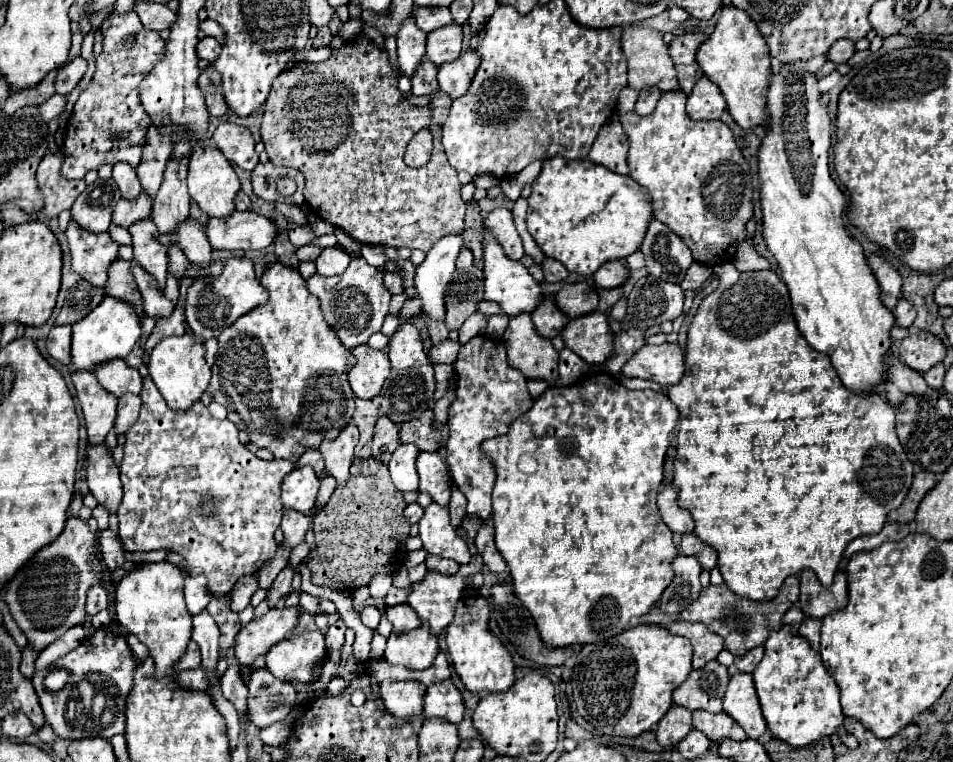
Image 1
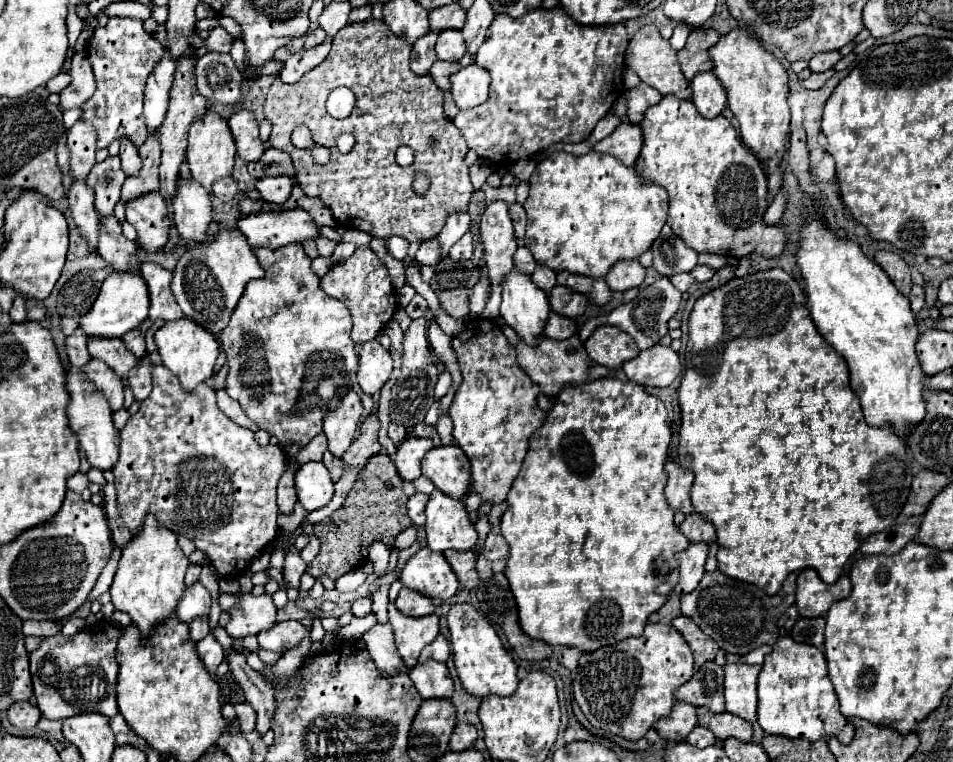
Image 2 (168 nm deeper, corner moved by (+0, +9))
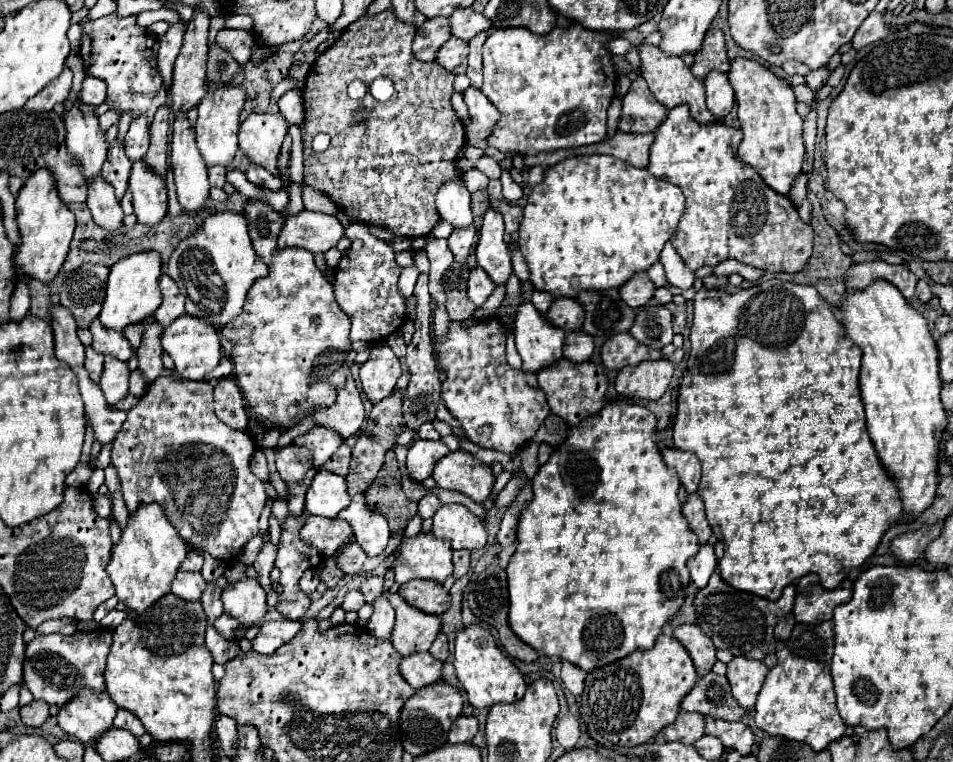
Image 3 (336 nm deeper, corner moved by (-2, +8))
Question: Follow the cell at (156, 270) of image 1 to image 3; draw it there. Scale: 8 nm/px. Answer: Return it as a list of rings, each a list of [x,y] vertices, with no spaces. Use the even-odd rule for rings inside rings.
[[[143,161],[133,163],[129,177],[135,217],[143,225],[157,225],[167,215],[167,191],[163,177],[155,175]]]

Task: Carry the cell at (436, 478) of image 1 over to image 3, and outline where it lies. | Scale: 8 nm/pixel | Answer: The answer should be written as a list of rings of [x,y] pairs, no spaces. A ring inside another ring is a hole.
[[[463,449],[451,451],[441,457],[431,477],[435,479],[437,487],[459,491],[477,503],[483,503],[489,497],[495,483],[491,469],[487,465],[481,465],[471,453]]]

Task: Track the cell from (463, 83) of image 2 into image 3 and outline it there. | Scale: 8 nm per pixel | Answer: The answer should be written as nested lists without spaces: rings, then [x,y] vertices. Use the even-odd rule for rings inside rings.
[[[473,85],[467,87],[467,91],[463,91],[463,101],[465,101],[465,105],[469,109],[469,117],[473,121],[473,125],[465,131],[465,139],[469,145],[485,149],[487,147],[485,137],[497,123],[499,111],[493,107],[493,103],[489,103],[489,99],[483,95],[483,91]]]

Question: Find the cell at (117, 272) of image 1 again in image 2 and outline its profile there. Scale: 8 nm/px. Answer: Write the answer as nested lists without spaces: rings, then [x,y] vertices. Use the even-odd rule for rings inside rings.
[[[113,214],[111,216],[99,216],[97,252],[117,272],[139,270],[139,266],[141,266],[137,262],[137,258],[135,258],[137,242],[129,242],[123,236],[121,224],[119,224],[119,220]]]

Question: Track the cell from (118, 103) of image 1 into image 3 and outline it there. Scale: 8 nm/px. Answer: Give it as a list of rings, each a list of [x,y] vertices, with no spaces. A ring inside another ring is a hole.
[[[105,15],[95,21],[81,21],[81,57],[87,75],[99,77],[107,83],[109,109],[119,109],[119,115],[131,115],[137,119],[145,115],[149,123],[155,111],[165,103],[167,95],[161,87],[161,77],[157,75],[157,37],[135,23],[135,17]]]

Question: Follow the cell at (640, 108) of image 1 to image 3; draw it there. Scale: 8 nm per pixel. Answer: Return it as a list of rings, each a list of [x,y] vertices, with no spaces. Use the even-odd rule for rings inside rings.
[[[637,77],[629,91],[623,95],[623,111],[619,131],[625,133],[651,133],[665,119],[667,107],[653,99],[643,77]]]

